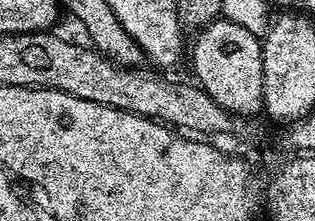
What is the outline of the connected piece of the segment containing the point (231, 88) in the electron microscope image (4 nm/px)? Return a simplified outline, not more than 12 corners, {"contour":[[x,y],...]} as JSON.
{"contour":[[213,20],[193,41],[196,84],[229,113],[262,112],[259,37]]}

